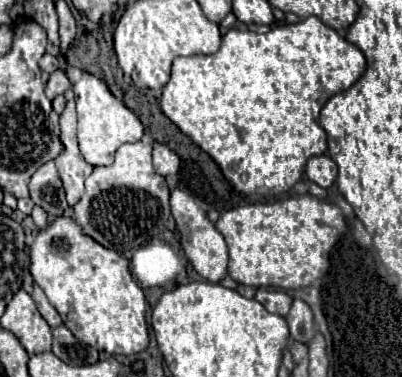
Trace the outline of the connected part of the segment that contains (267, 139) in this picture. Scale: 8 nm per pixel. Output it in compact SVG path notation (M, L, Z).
M308 16L296 24L272 26L266 34L230 28L222 36L222 46L216 54L174 60L160 108L186 136L216 160L222 174L240 194L276 196L300 180L308 158L326 152L326 132L318 124L320 110L328 98L350 88L366 68L368 62L362 50L316 16Z

